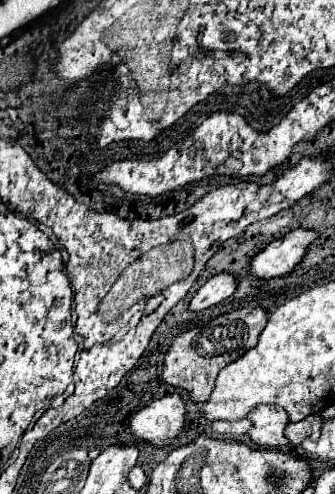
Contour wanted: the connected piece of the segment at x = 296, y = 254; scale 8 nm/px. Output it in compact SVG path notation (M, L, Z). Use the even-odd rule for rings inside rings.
M292 230L284 234L250 258L248 272L254 278L274 278L292 272L316 236L318 234L312 230Z

